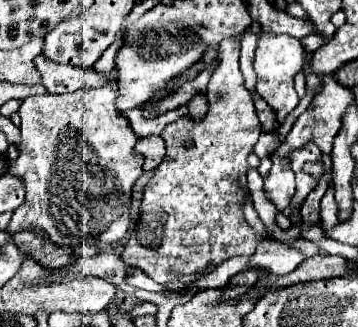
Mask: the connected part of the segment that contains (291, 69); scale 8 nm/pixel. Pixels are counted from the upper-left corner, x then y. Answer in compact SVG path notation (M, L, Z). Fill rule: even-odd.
M272 33L260 35L254 63L252 63L256 71L256 83L258 83L256 91L276 113L278 127L286 121L286 117L296 109L300 101L294 91L294 75L302 69L302 65L304 65L304 47L300 45L298 39L292 39L290 35L272 35Z

